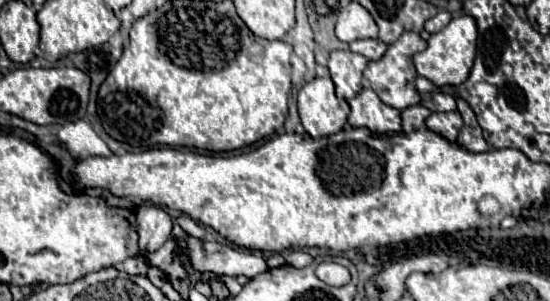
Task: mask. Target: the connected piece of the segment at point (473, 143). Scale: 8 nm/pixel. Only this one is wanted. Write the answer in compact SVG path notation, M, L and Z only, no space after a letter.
M454 94L454 98L456 98L456 104L458 104L458 112L462 114L462 120L464 120L464 126L462 126L460 136L458 136L458 144L464 146L470 152L486 152L486 150L490 150L490 144L484 140L482 128L478 126L476 116L470 110L468 102L460 94Z

